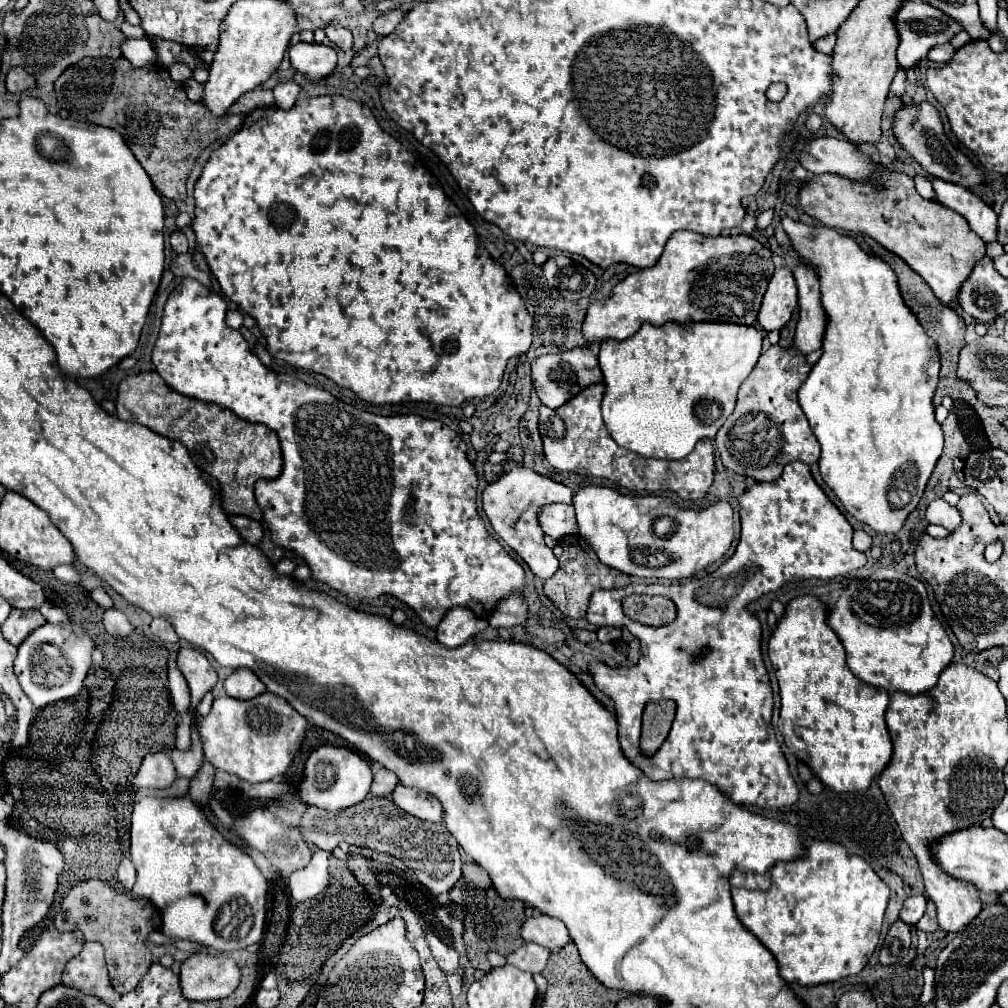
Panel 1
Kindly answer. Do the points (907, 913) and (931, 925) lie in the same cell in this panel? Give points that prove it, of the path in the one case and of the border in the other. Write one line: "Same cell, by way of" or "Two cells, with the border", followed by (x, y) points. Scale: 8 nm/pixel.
Two cells, with the border (916, 926), (917, 923), (921, 920), (921, 917), (924, 917), (925, 911), (927, 910), (928, 900)

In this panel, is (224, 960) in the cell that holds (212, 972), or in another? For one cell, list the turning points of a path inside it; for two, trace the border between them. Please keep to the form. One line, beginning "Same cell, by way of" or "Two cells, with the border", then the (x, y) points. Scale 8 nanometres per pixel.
Same cell, by way of (214, 963)

